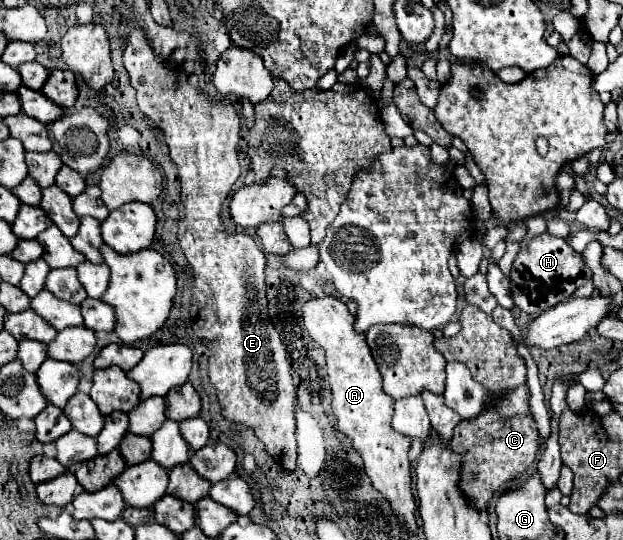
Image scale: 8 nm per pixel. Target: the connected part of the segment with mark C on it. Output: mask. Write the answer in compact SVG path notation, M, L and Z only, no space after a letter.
M485 412L475 420L461 422L455 426L455 434L449 442L449 450L461 454L461 472L459 472L459 490L463 498L471 502L479 512L487 510L491 500L499 496L501 488L525 474L537 456L539 436L533 416L515 416L501 420L495 412Z

